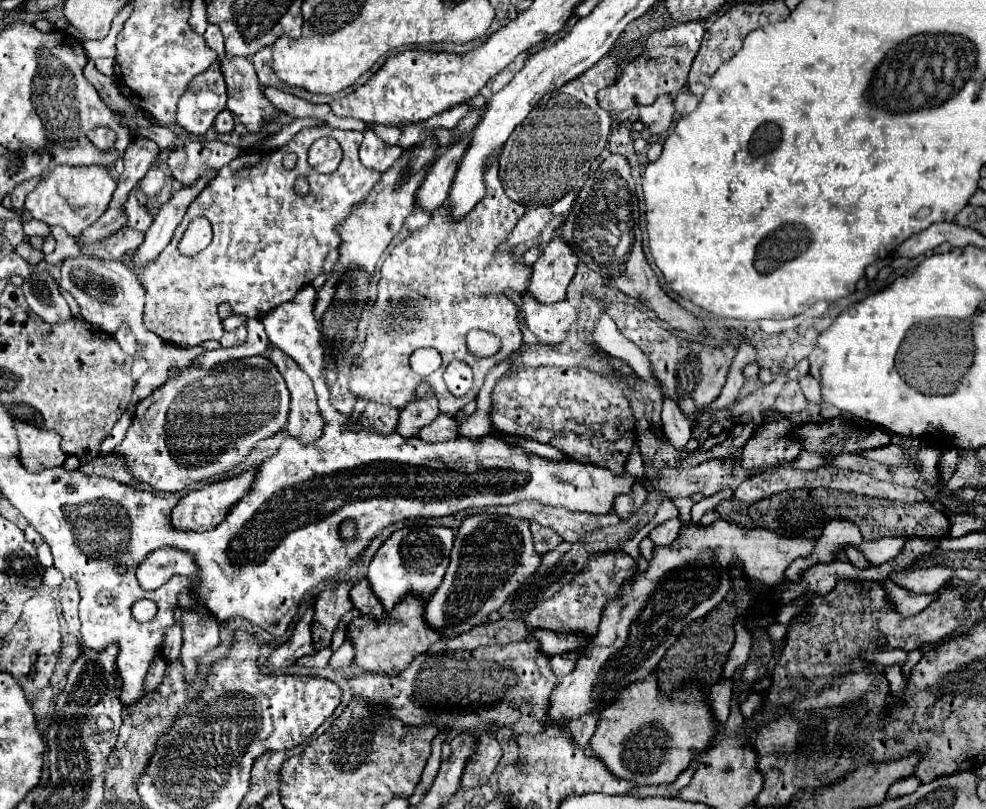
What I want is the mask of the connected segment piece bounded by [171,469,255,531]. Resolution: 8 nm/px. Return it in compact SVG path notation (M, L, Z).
M251 469L251 471L243 473L243 475L233 477L233 479L227 479L227 481L221 481L221 483L213 483L213 485L207 485L203 489L187 493L173 507L173 511L171 511L171 525L175 529L179 529L179 531L209 531L213 527L217 527L225 519L225 515L231 509L231 505L235 505L235 501L239 501L239 497L243 493L247 493L247 489L251 487L253 477L255 477L255 471Z

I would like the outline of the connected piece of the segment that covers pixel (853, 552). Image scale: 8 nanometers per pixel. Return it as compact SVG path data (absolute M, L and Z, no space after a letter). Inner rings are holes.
M846 547L845 553L850 563L856 567L859 567L859 569L863 569L863 567L867 567L867 565L869 565L869 562L865 559L859 550L853 547Z

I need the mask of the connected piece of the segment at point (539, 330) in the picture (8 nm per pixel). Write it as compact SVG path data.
M525 295L523 311L529 331L543 343L565 341L565 333L571 321L577 317L577 311L567 301L555 305L539 305L529 295Z

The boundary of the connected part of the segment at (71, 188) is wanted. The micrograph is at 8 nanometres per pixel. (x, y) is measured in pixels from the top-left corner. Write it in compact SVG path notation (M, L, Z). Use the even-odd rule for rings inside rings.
M57 165L49 171L45 179L27 195L25 199L25 211L49 227L61 225L71 237L77 237L83 229L93 225L105 211L111 201L111 195L115 191L117 183L107 173L105 167L69 167L69 165Z

